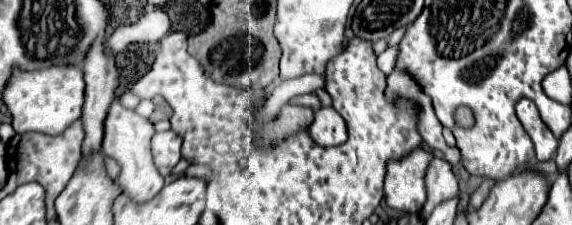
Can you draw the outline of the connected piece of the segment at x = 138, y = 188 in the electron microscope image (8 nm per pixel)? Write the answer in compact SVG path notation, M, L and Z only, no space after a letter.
M115 99L109 115L105 119L105 139L103 139L103 153L107 153L109 157L113 157L121 171L115 179L115 183L119 185L123 195L129 195L129 199L133 199L135 203L147 203L149 199L153 199L161 189L163 189L163 177L159 175L159 171L153 165L151 159L151 149L149 149L149 141L153 137L153 125L137 115L131 109L125 109L119 105L119 101Z

